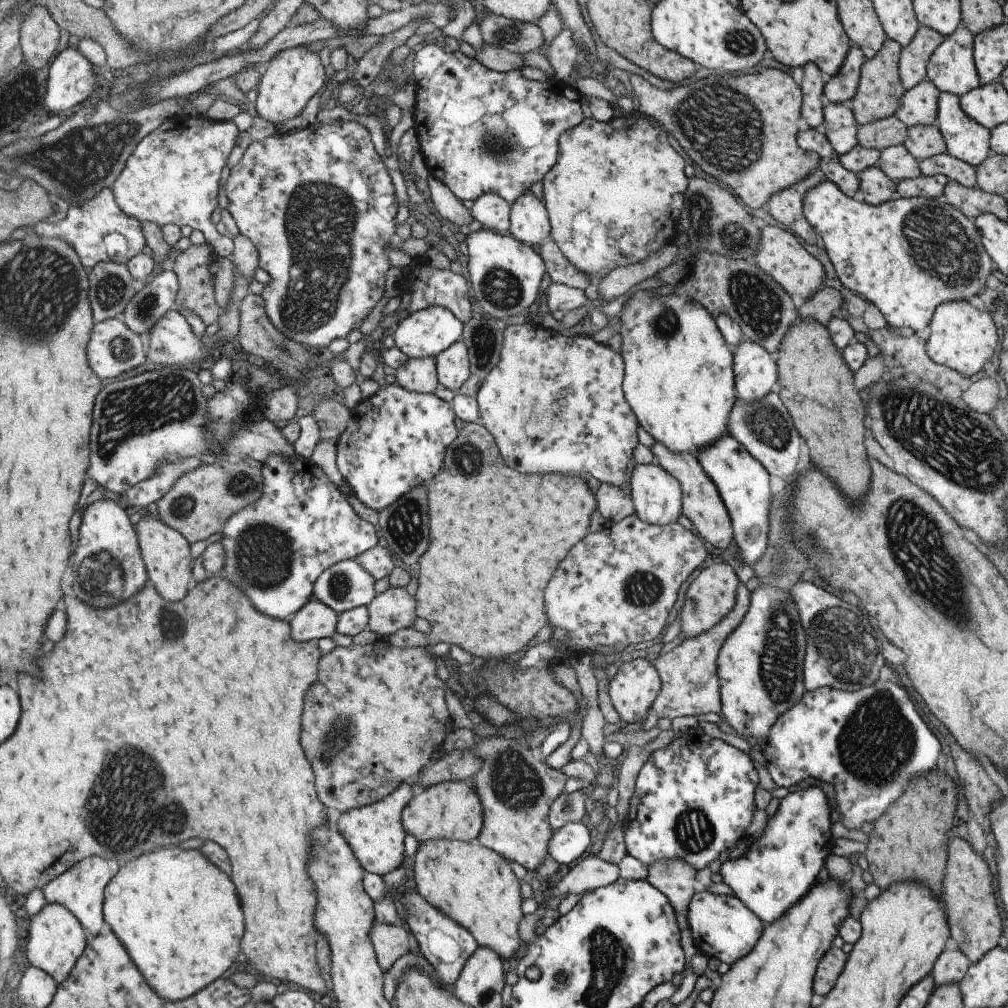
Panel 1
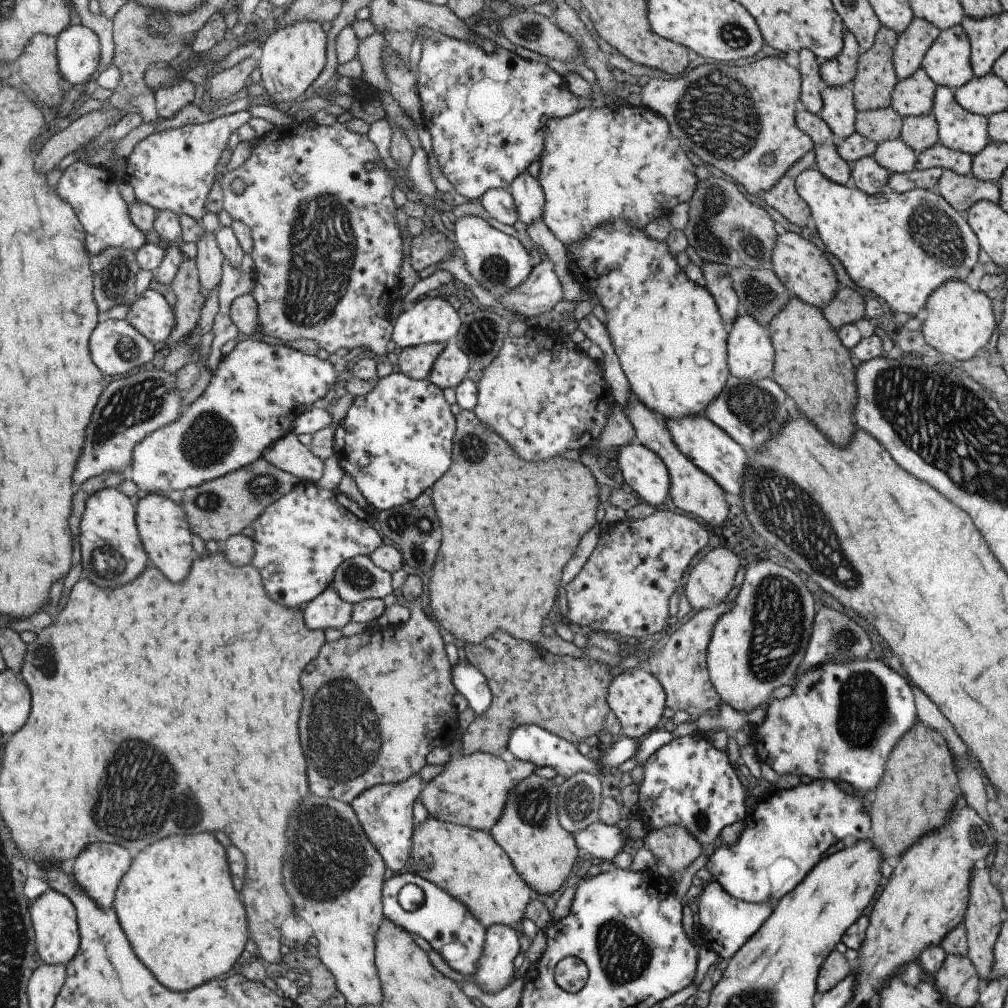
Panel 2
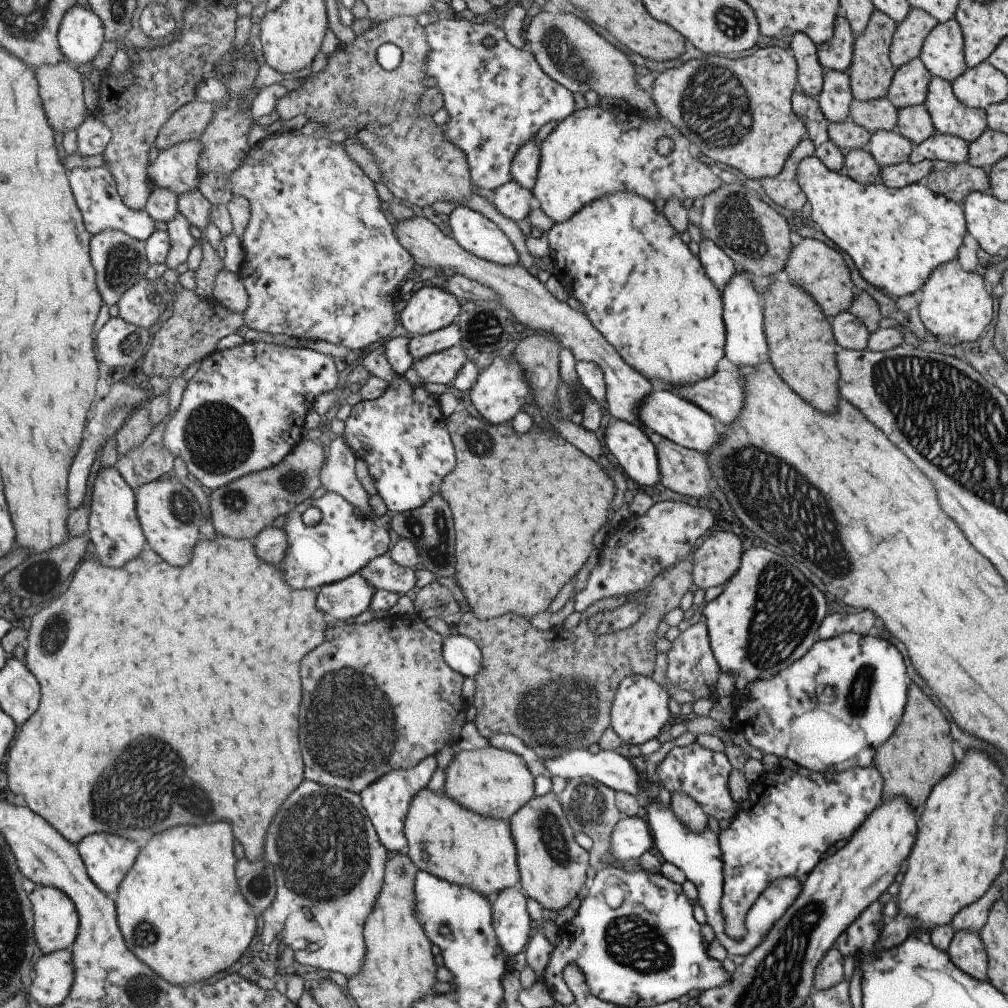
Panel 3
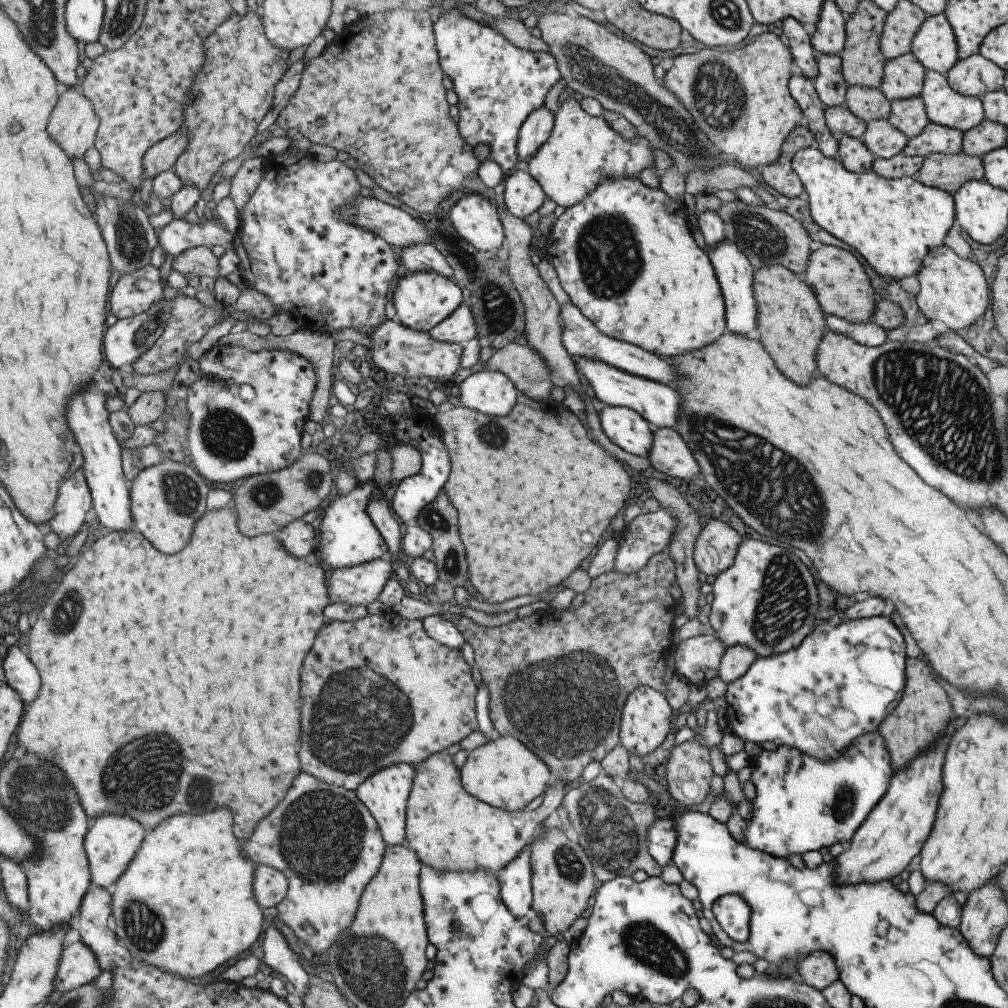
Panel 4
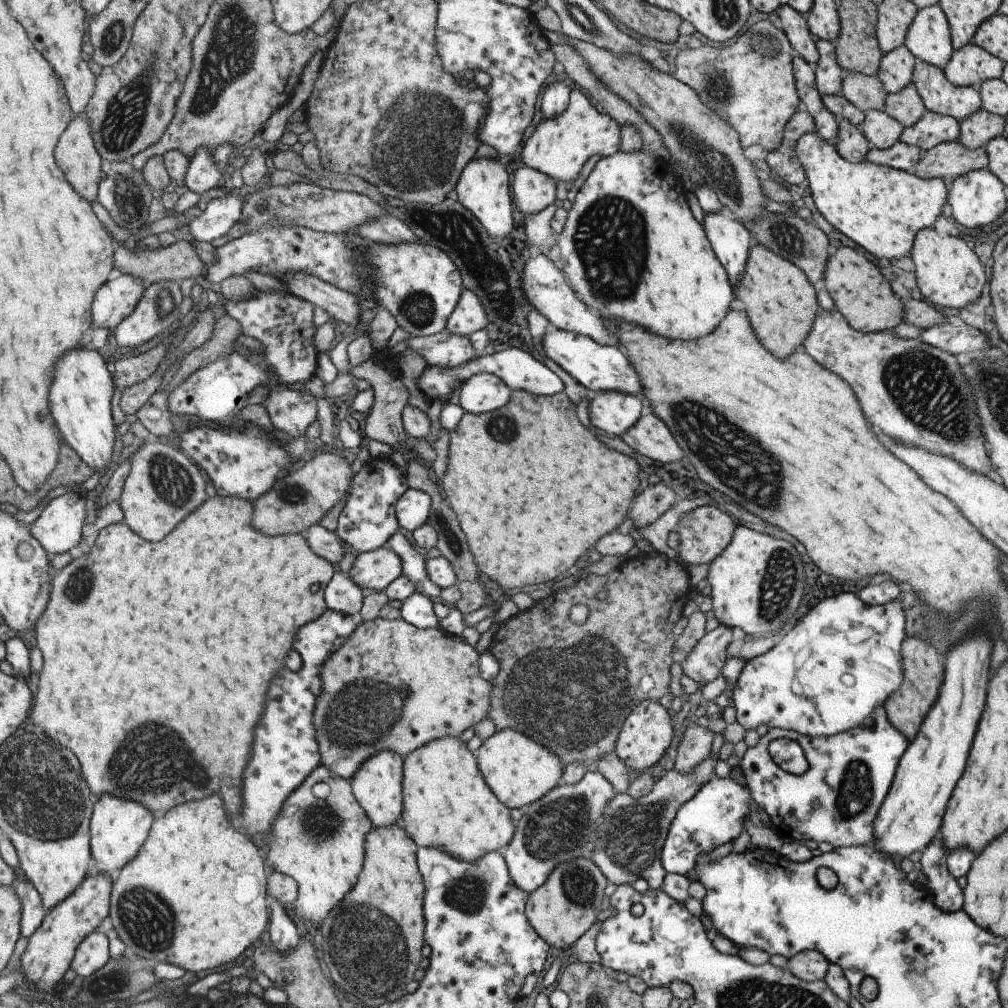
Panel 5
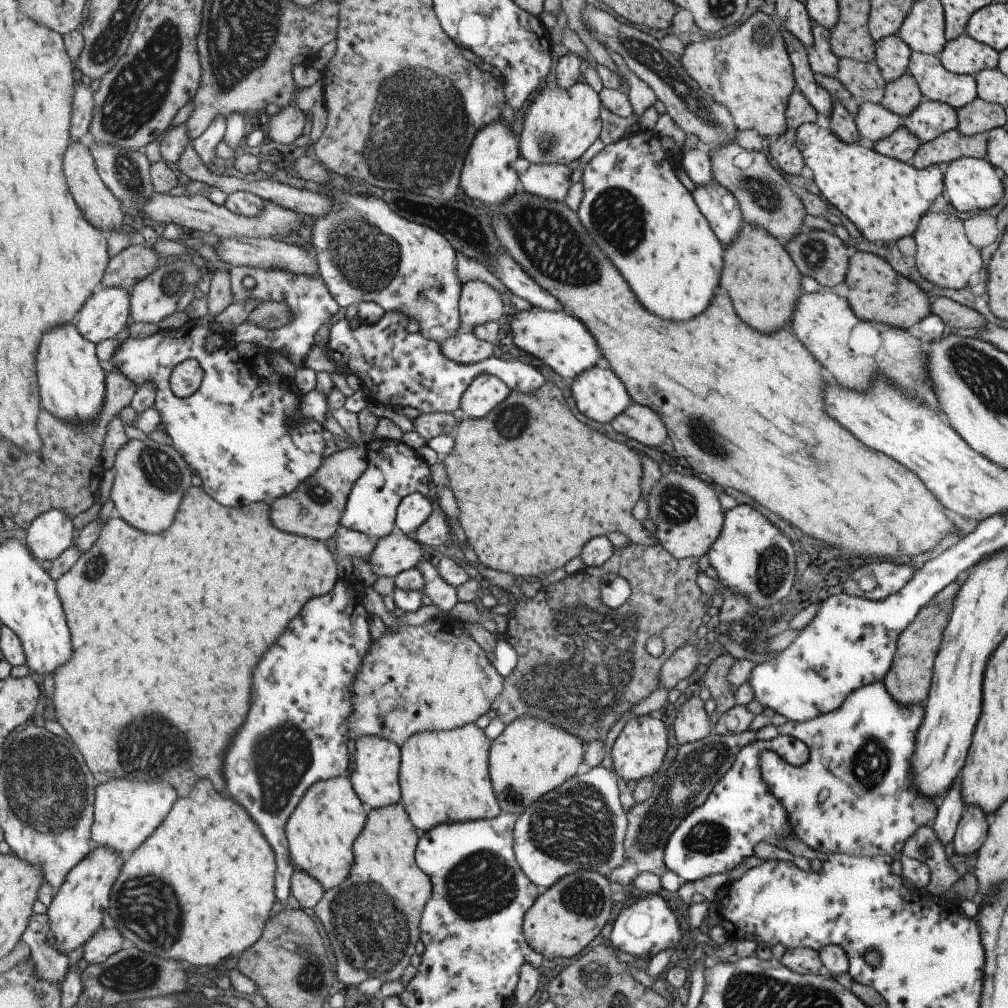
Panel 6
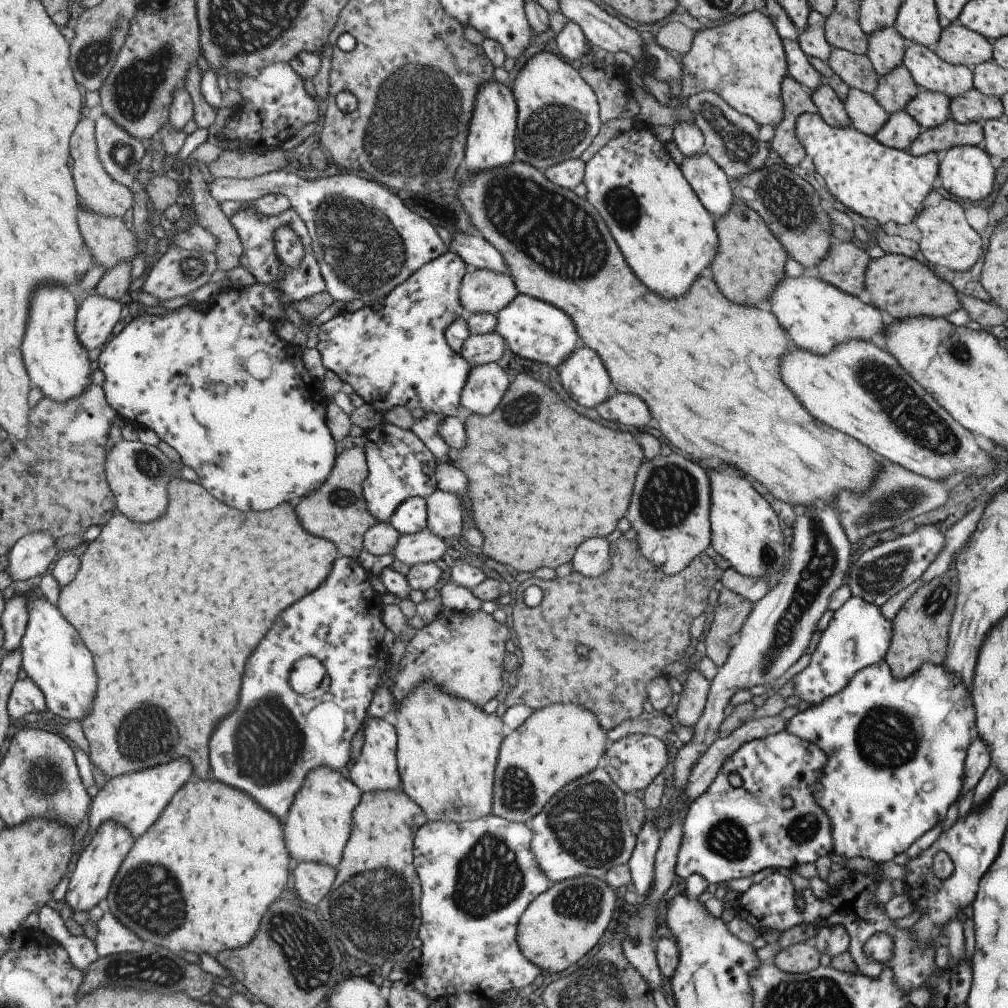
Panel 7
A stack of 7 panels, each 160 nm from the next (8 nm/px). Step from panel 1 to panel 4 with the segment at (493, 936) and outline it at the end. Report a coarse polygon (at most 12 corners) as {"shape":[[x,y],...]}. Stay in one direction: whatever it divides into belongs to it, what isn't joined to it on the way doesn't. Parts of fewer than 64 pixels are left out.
{"shape":[[444,750],[415,765],[404,841],[423,865],[497,876],[579,782],[535,810],[467,794]]}

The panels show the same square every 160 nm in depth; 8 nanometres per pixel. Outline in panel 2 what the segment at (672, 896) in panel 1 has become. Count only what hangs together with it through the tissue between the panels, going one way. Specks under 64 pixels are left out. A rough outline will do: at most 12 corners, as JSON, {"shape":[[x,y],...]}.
{"shape":[[677,823],[648,830],[644,843],[657,860],[665,878],[701,852]]}

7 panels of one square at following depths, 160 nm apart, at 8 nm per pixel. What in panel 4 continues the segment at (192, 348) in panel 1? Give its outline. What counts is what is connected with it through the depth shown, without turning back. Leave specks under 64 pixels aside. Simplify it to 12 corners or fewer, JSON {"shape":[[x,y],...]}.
{"shape":[[152,265],[119,277],[109,314],[126,319],[163,298]]}

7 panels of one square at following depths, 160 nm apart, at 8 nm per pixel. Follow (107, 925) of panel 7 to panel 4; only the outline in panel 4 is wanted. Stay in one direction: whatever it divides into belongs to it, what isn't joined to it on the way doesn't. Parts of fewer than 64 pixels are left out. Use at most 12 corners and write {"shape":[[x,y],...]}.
{"shape":[[76,941],[64,951],[56,990],[93,982],[102,964],[94,950]]}

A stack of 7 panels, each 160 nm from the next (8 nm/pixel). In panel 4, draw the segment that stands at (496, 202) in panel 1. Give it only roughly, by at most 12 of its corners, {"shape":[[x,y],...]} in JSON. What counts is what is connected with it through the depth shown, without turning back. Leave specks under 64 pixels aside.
{"shape":[[524,167],[503,182],[504,207],[518,219],[545,197]]}

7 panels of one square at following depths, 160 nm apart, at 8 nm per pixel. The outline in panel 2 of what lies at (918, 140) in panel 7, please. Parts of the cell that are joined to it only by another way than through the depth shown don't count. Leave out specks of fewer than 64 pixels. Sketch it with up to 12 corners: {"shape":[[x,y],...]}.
{"shape":[[942,169],[934,191],[962,214],[996,184]]}

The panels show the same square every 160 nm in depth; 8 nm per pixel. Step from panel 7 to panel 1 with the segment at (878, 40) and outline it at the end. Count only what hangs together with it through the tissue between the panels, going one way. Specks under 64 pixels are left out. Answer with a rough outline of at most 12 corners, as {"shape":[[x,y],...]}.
{"shape":[[925,78],[900,96],[894,115],[931,125],[939,91]]}

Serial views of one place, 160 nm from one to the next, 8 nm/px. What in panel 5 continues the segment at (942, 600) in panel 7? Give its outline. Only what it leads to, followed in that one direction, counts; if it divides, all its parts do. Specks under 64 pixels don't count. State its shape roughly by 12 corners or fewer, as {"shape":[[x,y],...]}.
{"shape":[[915,636],[901,644],[903,678],[883,704],[907,740],[933,704],[943,658]]}

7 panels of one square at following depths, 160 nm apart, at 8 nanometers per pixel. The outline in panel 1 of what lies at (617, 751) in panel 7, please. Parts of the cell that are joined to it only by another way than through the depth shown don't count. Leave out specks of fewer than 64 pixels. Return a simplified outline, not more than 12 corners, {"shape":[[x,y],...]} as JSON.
{"shape":[[621,663],[606,688],[619,718],[644,720],[661,685],[655,667]]}

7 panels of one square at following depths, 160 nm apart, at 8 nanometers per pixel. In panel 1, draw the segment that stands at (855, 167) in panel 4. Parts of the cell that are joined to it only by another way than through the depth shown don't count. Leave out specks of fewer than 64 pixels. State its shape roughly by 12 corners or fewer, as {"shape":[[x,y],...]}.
{"shape":[[876,165],[858,172],[858,197],[881,204],[900,197]]}

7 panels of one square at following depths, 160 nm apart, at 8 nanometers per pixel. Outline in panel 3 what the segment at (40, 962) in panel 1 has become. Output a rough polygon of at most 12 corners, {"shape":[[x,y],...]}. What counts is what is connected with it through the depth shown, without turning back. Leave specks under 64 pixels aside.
{"shape":[[56,886],[28,893],[45,955],[73,947],[80,914]]}

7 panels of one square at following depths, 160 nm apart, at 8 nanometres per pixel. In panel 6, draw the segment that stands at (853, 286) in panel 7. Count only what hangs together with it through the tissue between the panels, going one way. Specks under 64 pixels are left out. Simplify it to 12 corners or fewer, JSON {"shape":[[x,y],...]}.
{"shape":[[800,232],[783,247],[801,275],[844,282],[850,247]]}

